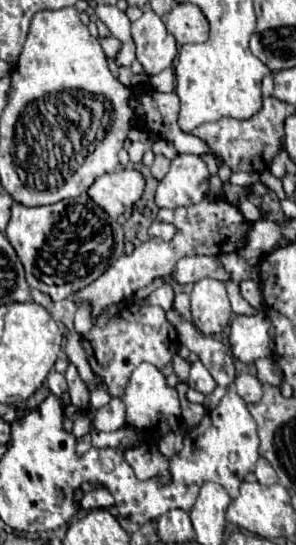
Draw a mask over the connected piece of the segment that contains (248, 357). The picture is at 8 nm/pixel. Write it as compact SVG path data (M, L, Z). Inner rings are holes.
M265 314L237 316L231 324L229 342L233 356L245 364L271 356L275 344L271 338L269 318Z

